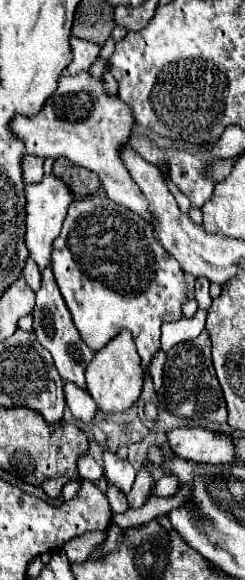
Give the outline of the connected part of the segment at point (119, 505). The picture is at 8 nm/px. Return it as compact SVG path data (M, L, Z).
M110 487L110 489L106 491L106 497L108 497L108 501L110 501L110 507L112 507L112 513L114 513L114 515L126 513L126 511L130 509L126 497L124 497L116 487Z

